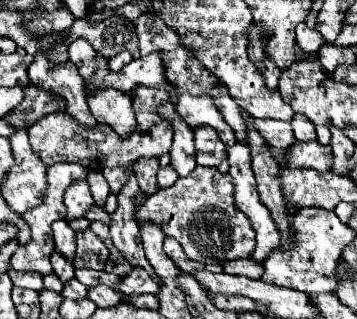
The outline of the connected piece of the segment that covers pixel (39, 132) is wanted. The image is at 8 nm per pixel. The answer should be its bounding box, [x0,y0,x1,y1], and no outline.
[28,87,176,169]

